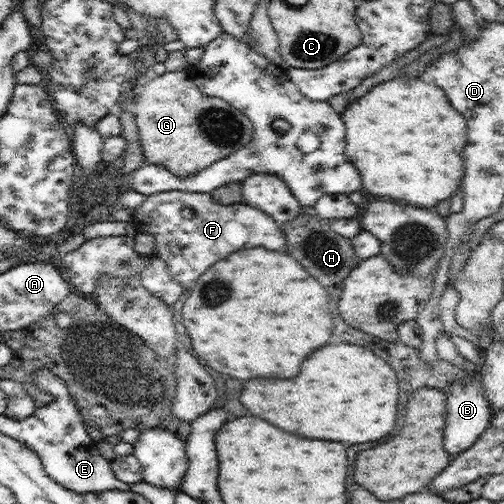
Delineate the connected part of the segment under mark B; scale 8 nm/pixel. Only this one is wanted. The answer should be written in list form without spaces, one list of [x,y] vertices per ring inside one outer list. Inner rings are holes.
[[[466,378],[465,380],[456,380],[451,384],[447,394],[447,411],[445,420],[445,430],[443,442],[448,451],[450,462],[458,453],[465,451],[472,446],[472,443],[479,440],[479,437],[488,429],[491,420],[494,418],[494,412],[490,409],[488,400],[475,379]]]

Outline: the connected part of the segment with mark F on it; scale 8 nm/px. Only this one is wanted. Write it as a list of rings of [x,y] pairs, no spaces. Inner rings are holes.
[[[169,190],[149,194],[134,210],[131,223],[137,232],[155,236],[153,254],[160,255],[160,259],[166,261],[170,275],[180,282],[186,292],[213,264],[240,248],[264,246],[268,250],[280,250],[286,246],[284,232],[264,211],[245,202],[220,204],[211,193]],[[186,207],[194,214],[190,219],[182,217],[182,210]]]

